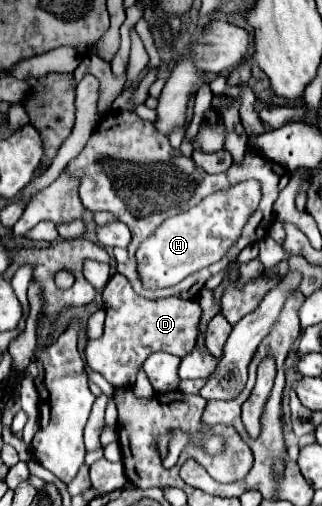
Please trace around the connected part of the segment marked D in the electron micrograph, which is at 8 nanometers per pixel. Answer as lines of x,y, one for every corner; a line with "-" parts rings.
116,273
110,277
108,285
102,291
102,301
106,309
104,335
100,339
90,339
86,343
86,365
92,371
98,371
112,387
132,389
136,383
138,369
150,353
166,351
178,357
192,353
198,337
198,323
202,309
196,301
184,301
180,297
164,299
146,299
140,297
130,281

